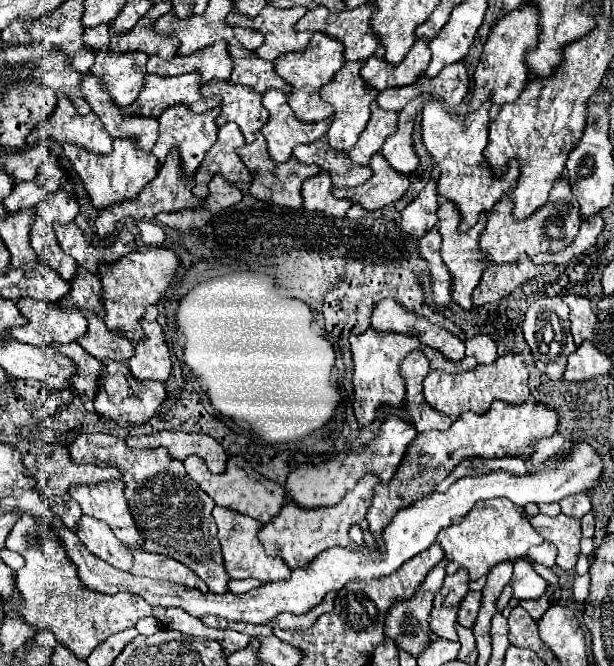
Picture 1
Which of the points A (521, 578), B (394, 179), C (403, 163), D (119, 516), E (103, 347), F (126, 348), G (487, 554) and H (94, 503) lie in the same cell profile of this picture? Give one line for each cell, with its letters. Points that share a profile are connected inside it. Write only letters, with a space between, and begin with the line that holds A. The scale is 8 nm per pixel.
A
B
C
D H
E F
G

